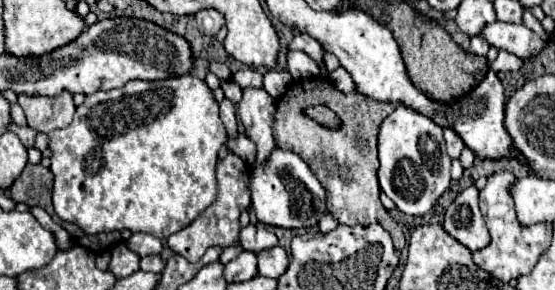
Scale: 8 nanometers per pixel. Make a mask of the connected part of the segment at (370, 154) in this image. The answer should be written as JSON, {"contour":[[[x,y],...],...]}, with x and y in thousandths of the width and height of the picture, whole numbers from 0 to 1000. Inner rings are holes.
{"contour":[[[569,266],[562,279],[537,279],[519,300],[512,334],[497,355],[497,424],[494,424],[494,472],[505,514],[530,521],[541,534],[562,597],[573,610],[580,645],[587,652],[587,714],[602,741],[609,769],[620,776],[667,776],[685,769],[706,817],[710,852],[717,866],[728,859],[728,803],[710,769],[685,700],[685,645],[681,645],[681,438],[706,383],[703,355],[674,348],[667,334],[652,334],[649,321],[616,321],[591,272]],[[559,362],[587,362],[616,417],[609,452],[587,445],[548,397],[548,369]],[[631,597],[631,610],[627,610]]]}

